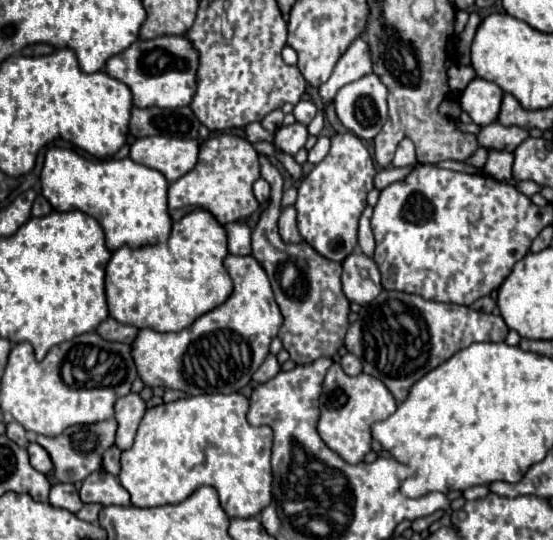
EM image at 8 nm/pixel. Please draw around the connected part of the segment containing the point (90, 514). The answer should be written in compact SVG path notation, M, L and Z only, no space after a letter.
M85 504L75 516L77 518L81 518L81 520L85 520L85 522L91 522L91 524L97 524L97 514L99 514L99 510L101 510L103 506L101 504Z

